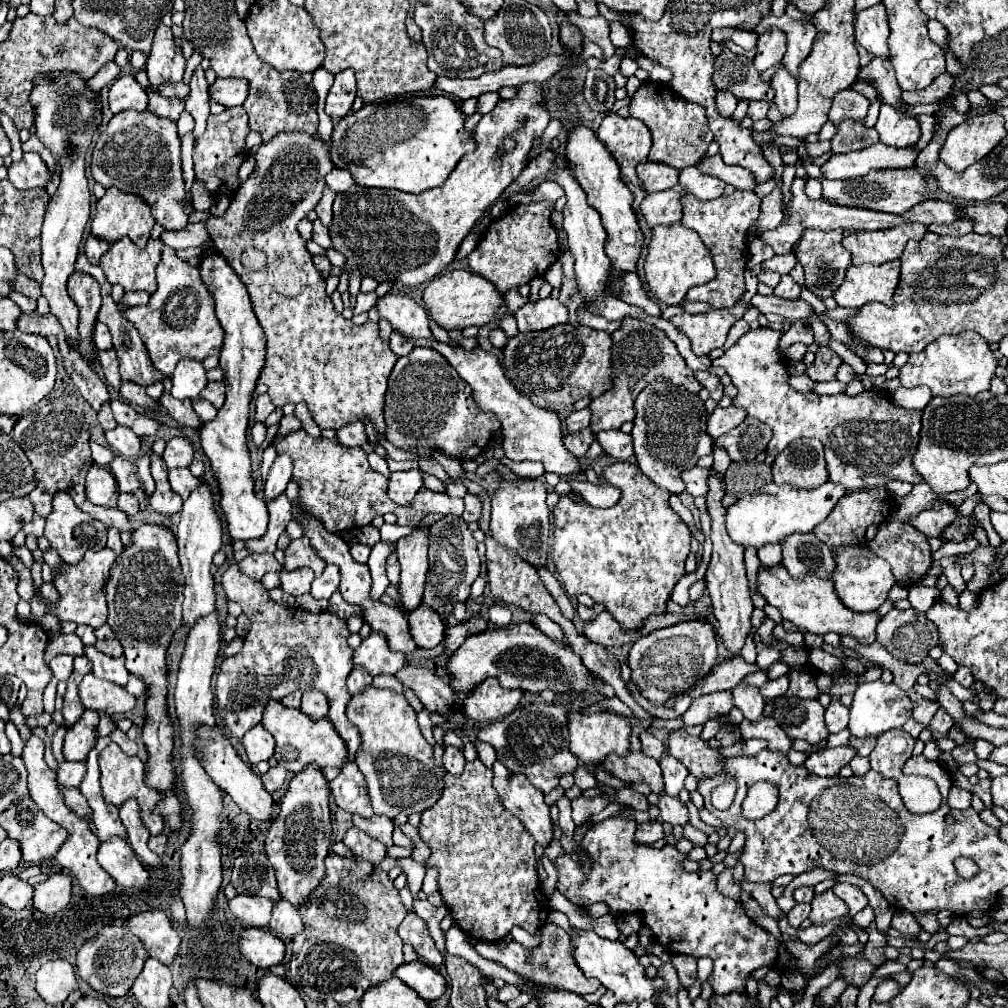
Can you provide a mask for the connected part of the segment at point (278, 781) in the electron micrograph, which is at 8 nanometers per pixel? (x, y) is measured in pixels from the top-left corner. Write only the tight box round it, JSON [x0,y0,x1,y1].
[262,764,286,792]

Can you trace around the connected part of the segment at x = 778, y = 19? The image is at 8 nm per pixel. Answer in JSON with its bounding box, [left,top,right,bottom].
[754,14,816,76]

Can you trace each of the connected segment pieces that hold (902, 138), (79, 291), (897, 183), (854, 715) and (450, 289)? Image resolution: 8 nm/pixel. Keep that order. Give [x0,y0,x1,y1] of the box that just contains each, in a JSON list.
[[874,104,920,148],[68,270,100,358],[822,168,932,214],[848,680,912,738],[422,270,504,330]]

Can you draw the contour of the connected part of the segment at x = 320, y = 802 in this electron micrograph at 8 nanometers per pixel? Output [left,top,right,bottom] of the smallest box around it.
[266,768,332,906]

